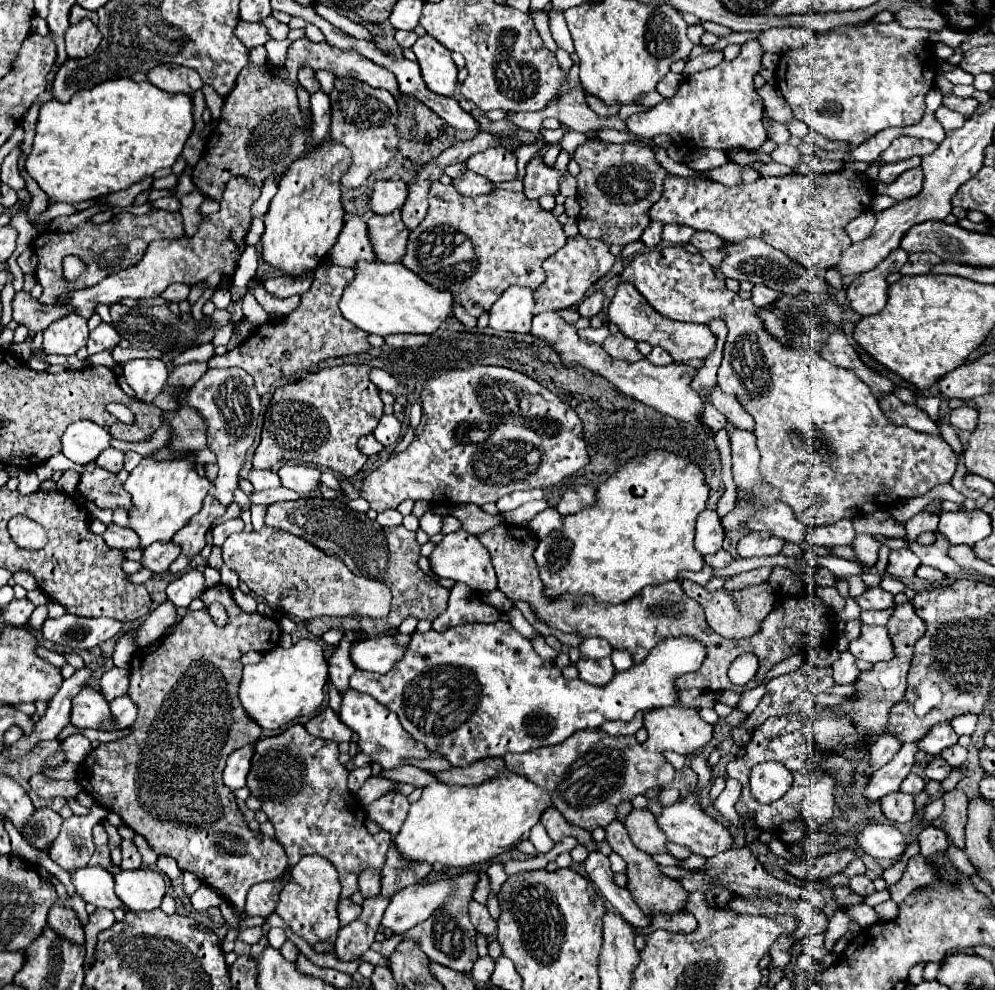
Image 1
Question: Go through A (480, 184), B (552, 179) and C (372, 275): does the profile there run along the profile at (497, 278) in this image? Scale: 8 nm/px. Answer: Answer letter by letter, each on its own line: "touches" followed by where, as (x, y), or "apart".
A: touches (471, 196)
B: touches (528, 197)
C: touches (427, 282)

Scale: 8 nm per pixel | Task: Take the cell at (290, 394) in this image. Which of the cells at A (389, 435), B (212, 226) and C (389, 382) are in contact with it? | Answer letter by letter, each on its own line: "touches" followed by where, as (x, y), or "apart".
A: touches (377, 424)
B: apart
C: touches (372, 381)

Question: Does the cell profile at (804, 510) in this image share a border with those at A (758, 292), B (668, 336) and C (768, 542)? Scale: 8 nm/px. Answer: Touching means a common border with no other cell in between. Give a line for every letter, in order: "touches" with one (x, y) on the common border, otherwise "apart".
A: touches (753, 304)
B: touches (658, 311)
C: apart

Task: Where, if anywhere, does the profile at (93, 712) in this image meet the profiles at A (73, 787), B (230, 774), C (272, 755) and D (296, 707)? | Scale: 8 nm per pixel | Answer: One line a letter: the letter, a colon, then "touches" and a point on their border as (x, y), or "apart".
A: apart
B: apart
C: apart
D: apart

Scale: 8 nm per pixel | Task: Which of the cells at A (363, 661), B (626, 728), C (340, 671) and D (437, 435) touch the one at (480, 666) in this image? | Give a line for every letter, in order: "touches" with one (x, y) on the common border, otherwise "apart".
A: touches (387, 670)
B: touches (623, 720)
C: touches (350, 677)
D: apart

